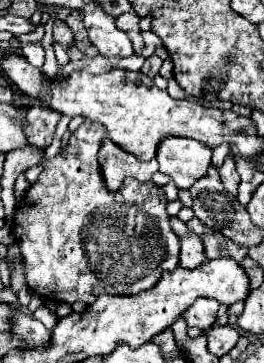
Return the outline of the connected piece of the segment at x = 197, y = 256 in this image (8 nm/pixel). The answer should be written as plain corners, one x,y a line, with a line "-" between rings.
171,218
171,226
173,226
175,234
177,234
179,240
181,240
181,262
179,262
179,264
181,264
183,268
189,268
189,270
201,266
201,264
207,260
201,238
199,238
195,232
191,232
191,230
185,226
185,222
181,222
179,218

